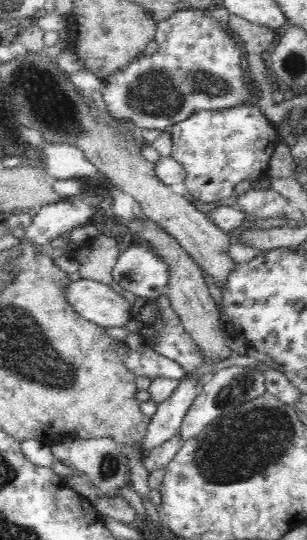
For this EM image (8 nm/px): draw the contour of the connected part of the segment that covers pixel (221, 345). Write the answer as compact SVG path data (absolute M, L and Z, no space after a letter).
M118 218L117 223L121 222L131 230L135 240L149 243L156 253L163 258L163 260L169 265L170 275L168 285L164 288L164 292L170 298L172 307L177 311L177 314L181 317L184 329L189 336L198 344L201 348L204 356L209 356L209 360L213 364L221 362L226 358L235 356L234 352L227 345L225 334L219 327L220 325L220 310L217 307L217 303L211 296L207 284L203 281L203 273L200 266L194 261L194 258L189 255L186 250L180 245L180 243L172 236L168 236L163 231L163 227L153 222L151 219L145 219L144 221L127 220Z

